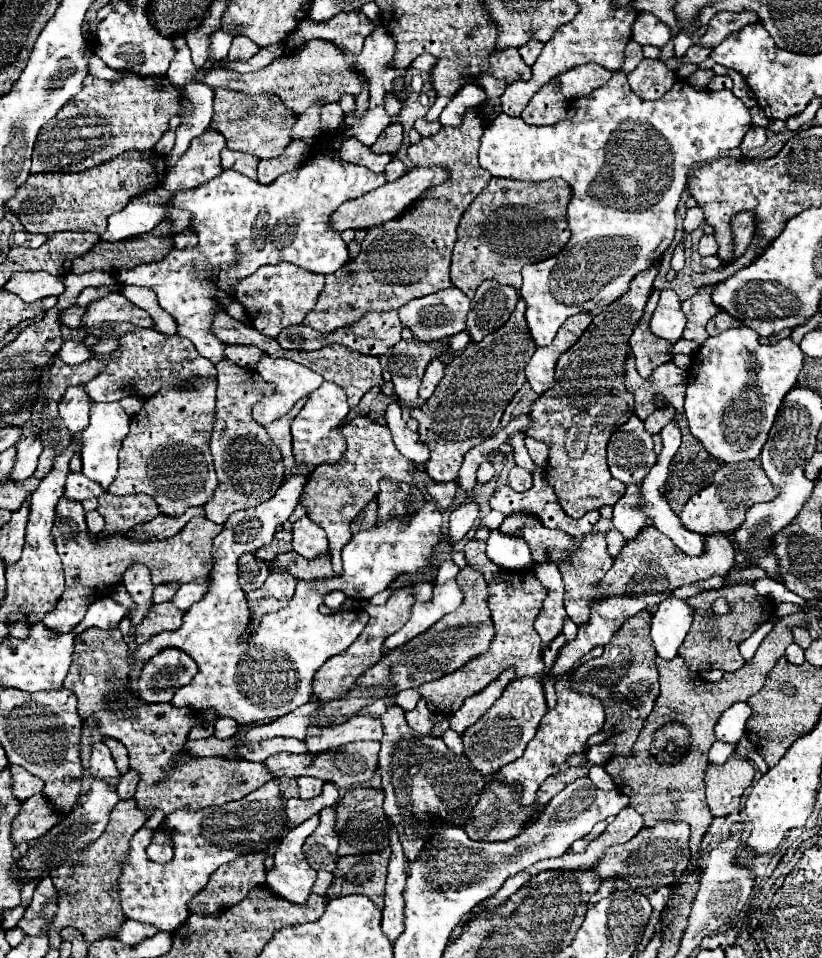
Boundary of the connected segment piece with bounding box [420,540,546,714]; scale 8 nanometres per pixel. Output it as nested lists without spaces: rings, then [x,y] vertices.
[[[470,540],[464,546],[464,556],[468,566],[482,572],[486,576],[486,580],[490,582],[488,606],[494,628],[496,628],[494,646],[486,654],[478,656],[478,660],[470,660],[470,664],[464,664],[456,672],[446,674],[446,676],[442,676],[442,678],[438,678],[434,682],[426,682],[426,684],[420,686],[420,692],[422,692],[422,696],[426,696],[428,706],[438,710],[438,712],[444,712],[444,714],[456,712],[456,708],[462,706],[464,698],[480,692],[486,684],[490,684],[490,680],[496,680],[498,674],[502,670],[506,670],[506,666],[516,666],[518,678],[520,676],[534,676],[534,674],[544,672],[544,664],[540,660],[542,640],[538,640],[538,634],[534,630],[534,620],[536,620],[536,616],[538,616],[538,612],[542,608],[542,602],[546,598],[546,590],[542,588],[542,584],[538,584],[536,576],[532,572],[526,572],[526,570],[512,572],[512,576],[514,576],[512,584],[494,582],[494,574],[500,568],[486,558],[484,550],[486,550],[484,542]]]

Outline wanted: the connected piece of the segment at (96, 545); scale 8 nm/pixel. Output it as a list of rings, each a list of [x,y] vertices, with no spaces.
[[[66,500],[58,502],[52,535],[56,552],[62,558],[64,564],[64,576],[66,576],[66,588],[64,594],[58,598],[56,606],[46,612],[44,624],[54,632],[70,632],[76,624],[82,622],[88,606],[104,596],[110,596],[120,582],[124,572],[132,564],[144,564],[150,568],[152,584],[204,584],[208,582],[208,572],[212,564],[212,540],[222,530],[222,526],[206,520],[206,518],[194,518],[190,520],[176,536],[170,536],[166,540],[136,540],[130,538],[128,532],[114,532],[104,536],[104,532],[96,534],[96,538],[90,538],[86,520],[84,520],[84,508],[80,502]]]

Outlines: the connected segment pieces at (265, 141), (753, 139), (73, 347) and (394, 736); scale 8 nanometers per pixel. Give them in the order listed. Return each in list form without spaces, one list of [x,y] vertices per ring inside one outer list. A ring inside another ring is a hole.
[[[230,88],[214,90],[214,116],[210,126],[222,132],[226,138],[226,146],[230,150],[246,152],[258,158],[276,158],[284,152],[290,142],[290,132],[296,124],[296,114],[286,108],[286,104],[274,94],[262,96],[246,96],[242,92]]]
[[[752,126],[746,132],[746,136],[744,136],[742,144],[740,144],[740,150],[742,150],[742,154],[746,154],[752,148],[760,148],[764,142],[766,142],[766,130],[764,128],[758,128],[758,126]]]
[[[66,340],[58,352],[58,356],[66,362],[66,364],[78,364],[82,362],[84,358],[90,356],[90,350],[82,344],[78,344],[76,340]]]
[[[390,690],[382,698],[386,712],[380,716],[384,736],[380,740],[382,748],[378,754],[378,772],[382,776],[382,792],[386,796],[384,814],[396,826],[406,858],[412,860],[420,854],[422,844],[426,842],[422,820],[428,814],[434,814],[442,816],[442,820],[446,822],[464,826],[474,804],[478,802],[478,794],[482,792],[486,780],[466,756],[450,754],[442,738],[422,736],[414,732],[404,720],[404,710],[392,702],[394,698],[394,690]]]

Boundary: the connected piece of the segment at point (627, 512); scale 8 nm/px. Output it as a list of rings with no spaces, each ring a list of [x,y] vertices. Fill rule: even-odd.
[[[628,484],[626,492],[620,496],[620,500],[614,504],[612,518],[600,518],[594,524],[594,532],[610,532],[618,530],[626,540],[632,540],[646,524],[646,516],[638,512],[638,488],[640,484]]]

